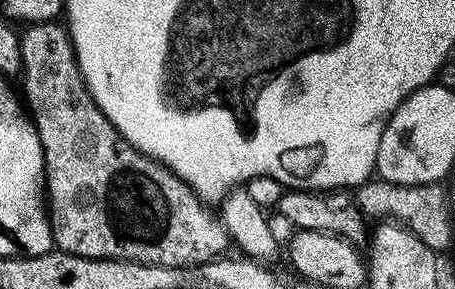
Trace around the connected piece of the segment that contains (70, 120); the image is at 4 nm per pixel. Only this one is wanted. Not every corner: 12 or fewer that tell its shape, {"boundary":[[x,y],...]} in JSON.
{"boundary":[[67,27],[19,37],[55,247],[185,270],[230,244],[120,139]]}

